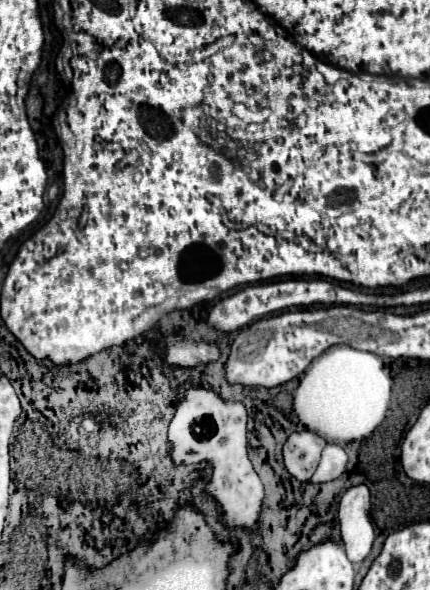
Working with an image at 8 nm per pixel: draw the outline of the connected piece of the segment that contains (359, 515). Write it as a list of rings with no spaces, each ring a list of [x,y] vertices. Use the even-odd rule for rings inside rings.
[[[355,485],[345,491],[339,505],[341,539],[351,563],[361,563],[375,541],[375,527],[371,519],[371,495],[367,485]]]

